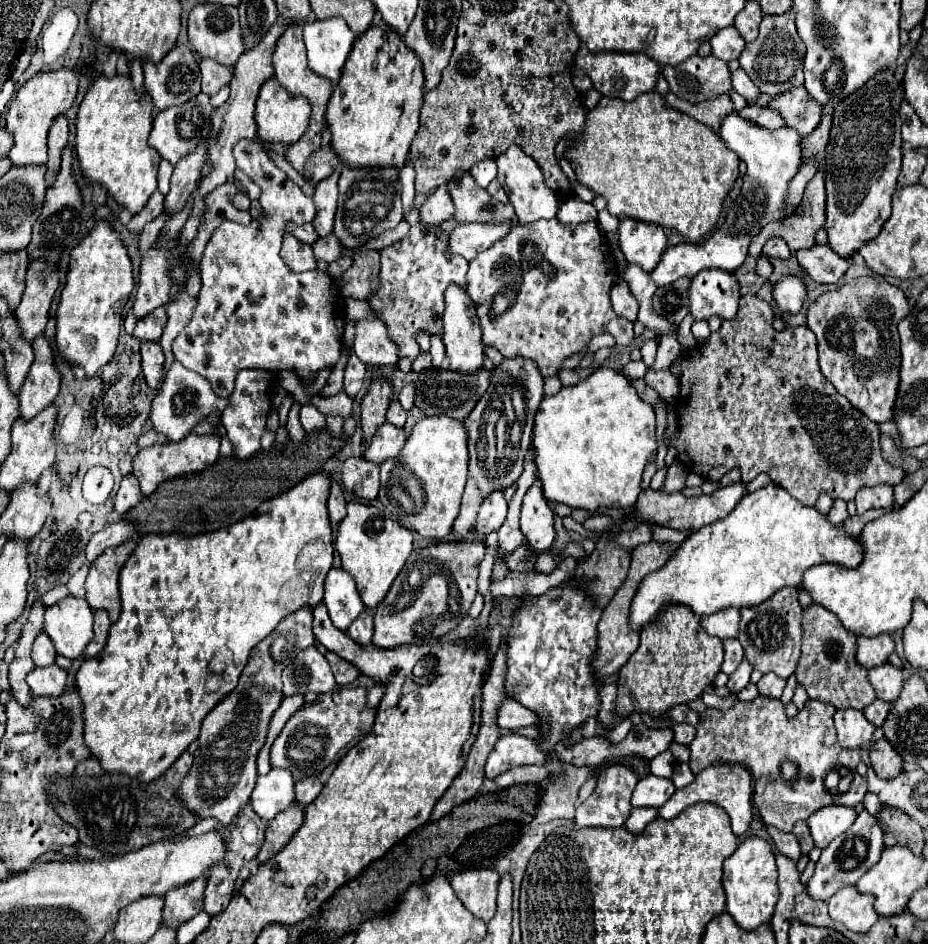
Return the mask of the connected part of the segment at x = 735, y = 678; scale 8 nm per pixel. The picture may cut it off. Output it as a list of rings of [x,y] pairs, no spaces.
[[[743,659],[743,663],[739,665],[739,669],[729,677],[729,683],[727,683],[727,689],[731,693],[739,693],[741,689],[745,689],[749,685],[749,675],[751,675],[753,667]]]

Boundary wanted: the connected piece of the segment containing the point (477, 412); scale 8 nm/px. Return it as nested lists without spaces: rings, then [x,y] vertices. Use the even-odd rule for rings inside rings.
[[[525,357],[503,359],[491,373],[491,383],[483,399],[465,419],[469,431],[469,479],[461,501],[461,513],[453,523],[453,533],[467,535],[475,523],[479,505],[491,489],[505,489],[513,485],[523,471],[523,457],[531,445],[535,413],[543,399],[543,375],[535,361]]]

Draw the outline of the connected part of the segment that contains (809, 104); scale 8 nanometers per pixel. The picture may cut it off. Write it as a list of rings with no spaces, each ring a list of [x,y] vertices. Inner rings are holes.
[[[795,87],[783,95],[777,95],[769,107],[775,107],[785,117],[787,125],[799,135],[809,135],[819,125],[823,113],[823,105],[811,99],[805,87]]]

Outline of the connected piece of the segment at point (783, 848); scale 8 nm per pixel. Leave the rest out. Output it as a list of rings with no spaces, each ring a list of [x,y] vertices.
[[[767,827],[767,831],[769,831],[769,835],[773,837],[777,849],[779,849],[783,855],[787,855],[793,863],[797,863],[799,857],[801,857],[801,847],[799,847],[797,837],[795,837],[793,833],[779,833],[779,831],[771,829],[771,827]]]

